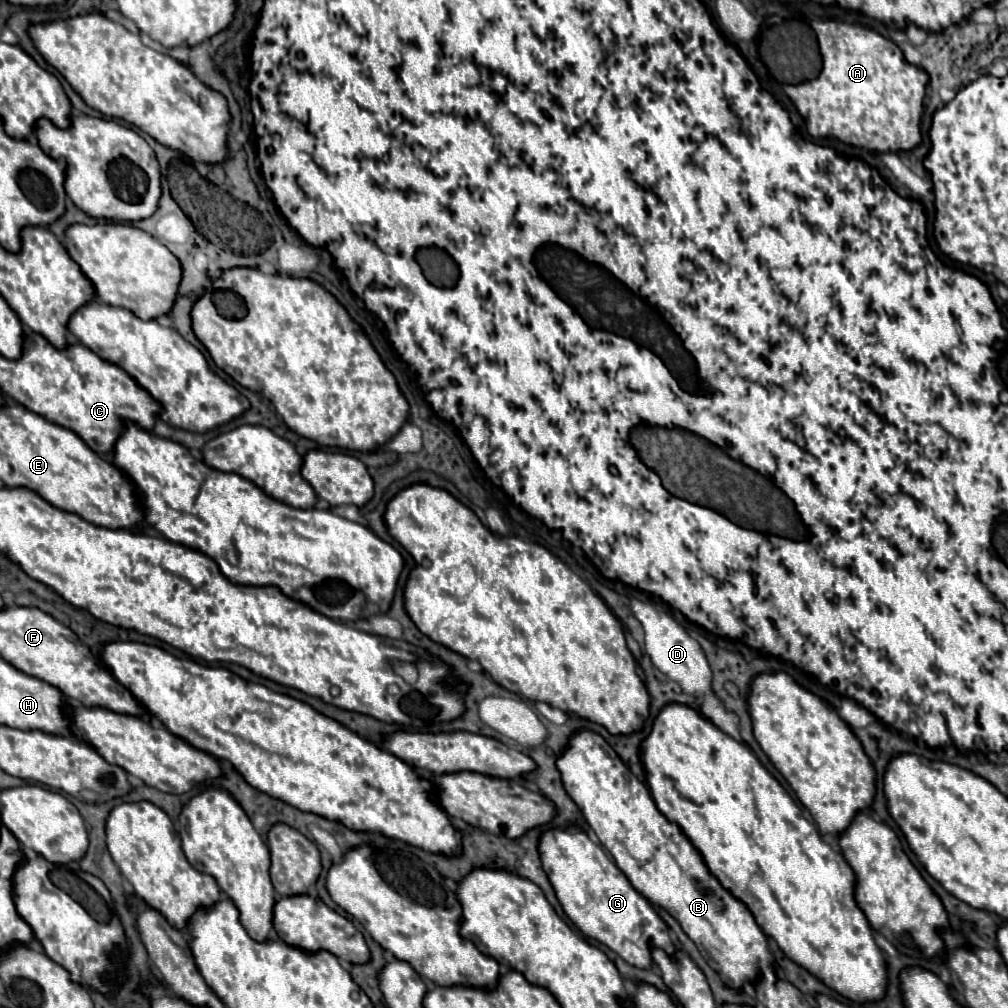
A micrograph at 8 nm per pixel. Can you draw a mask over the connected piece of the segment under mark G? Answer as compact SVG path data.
M567 826L541 832L539 856L565 914L585 936L599 940L637 968L649 968L653 964L649 942L669 954L675 952L667 926L655 914L649 900L631 886L629 878L615 866L605 850L587 836L585 830L579 826Z

